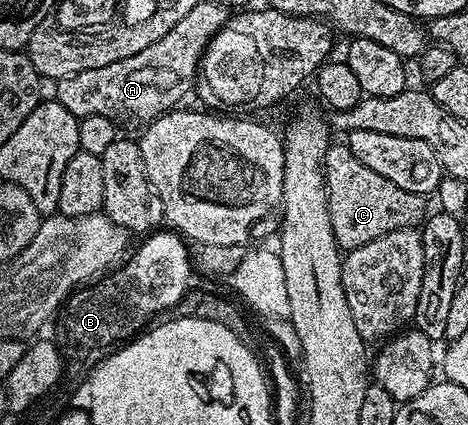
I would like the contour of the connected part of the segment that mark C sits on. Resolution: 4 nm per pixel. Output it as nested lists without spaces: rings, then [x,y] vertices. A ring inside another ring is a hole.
[[[333,143],[329,147],[324,159],[324,181],[330,206],[330,226],[341,249],[366,246],[366,242],[374,242],[374,238],[382,238],[382,234],[417,227],[425,219],[425,197],[402,190],[402,186],[394,186],[390,178],[382,178],[382,174],[370,170],[370,166],[362,166],[347,143]]]

